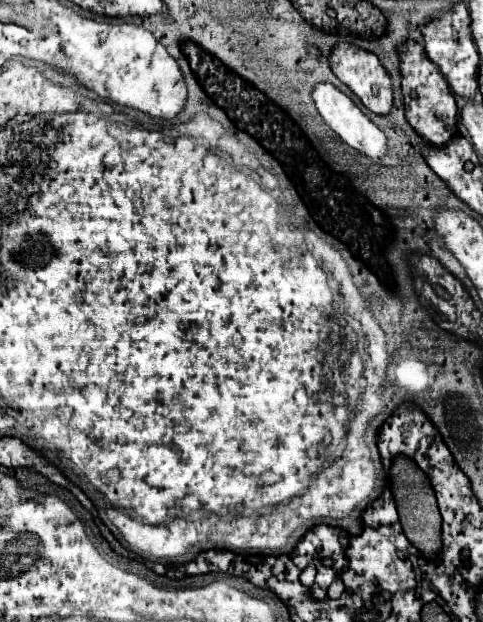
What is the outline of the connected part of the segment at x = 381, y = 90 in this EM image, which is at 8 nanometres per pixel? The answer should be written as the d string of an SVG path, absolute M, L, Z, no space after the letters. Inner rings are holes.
M338 44L332 50L332 56L330 56L330 68L362 100L362 104L370 112L380 114L380 116L386 116L394 108L390 74L384 70L384 66L380 64L380 60L372 52L362 50L358 46L354 46L354 44Z

